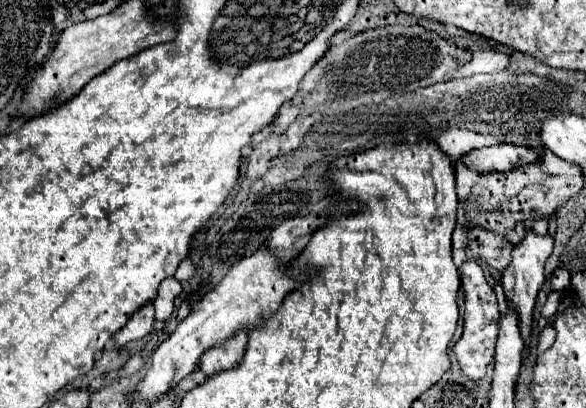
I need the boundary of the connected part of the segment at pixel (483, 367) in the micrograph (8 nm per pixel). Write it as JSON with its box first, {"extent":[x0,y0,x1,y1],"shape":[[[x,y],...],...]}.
{"extent":[452,262,498,380],"shape":[[[464,262],[460,268],[462,276],[462,288],[464,288],[464,332],[460,340],[454,344],[452,352],[460,364],[460,370],[470,380],[480,380],[486,376],[488,366],[494,356],[494,342],[498,334],[498,302],[492,286],[486,282],[482,268],[476,262]]]}

